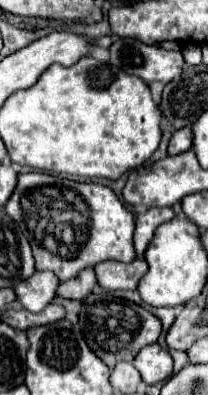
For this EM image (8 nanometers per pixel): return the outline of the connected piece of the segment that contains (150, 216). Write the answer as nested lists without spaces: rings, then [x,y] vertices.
[[[150,208],[144,214],[136,216],[136,234],[134,234],[134,250],[136,256],[142,258],[146,252],[146,244],[150,240],[150,236],[154,236],[154,230],[164,224],[170,222],[174,218],[172,208]]]

